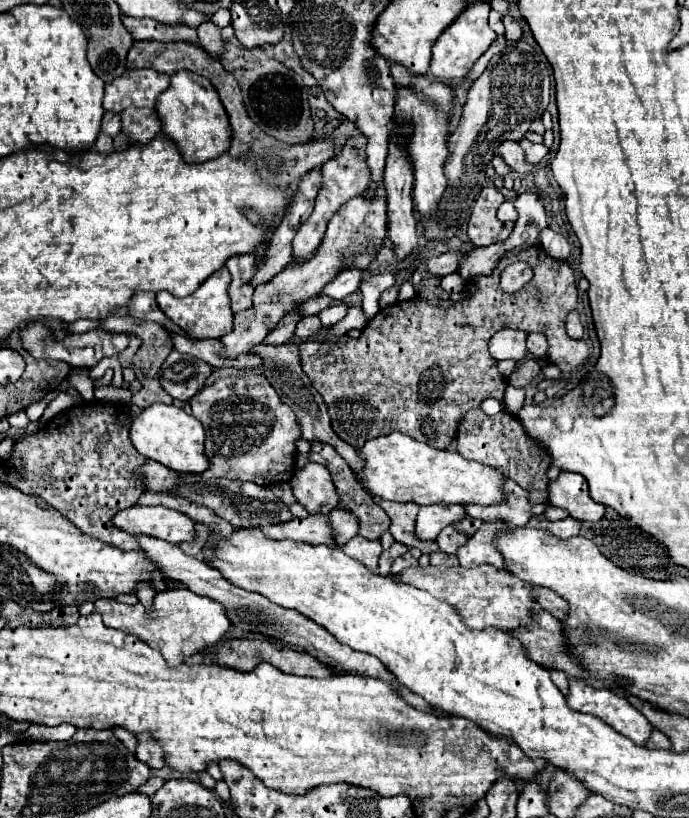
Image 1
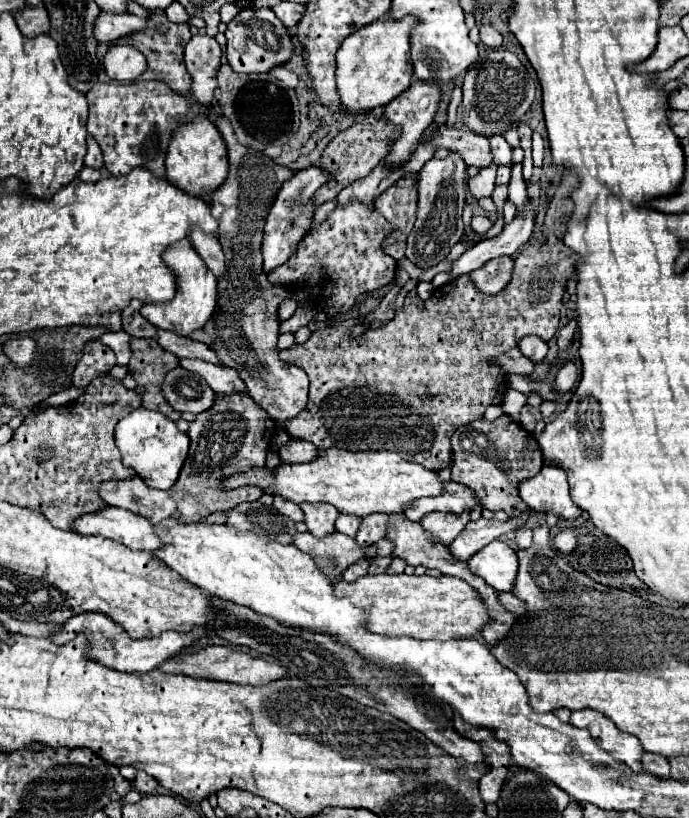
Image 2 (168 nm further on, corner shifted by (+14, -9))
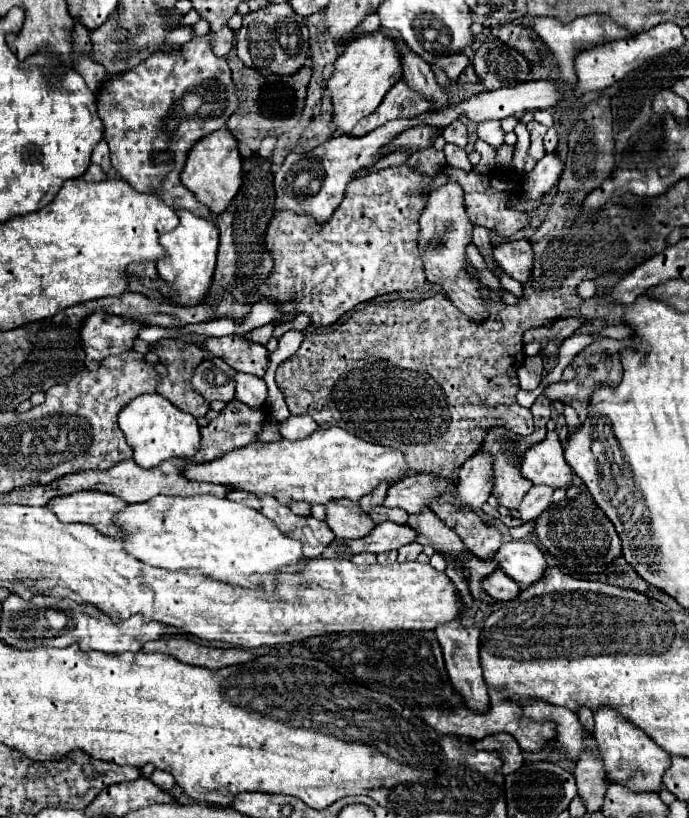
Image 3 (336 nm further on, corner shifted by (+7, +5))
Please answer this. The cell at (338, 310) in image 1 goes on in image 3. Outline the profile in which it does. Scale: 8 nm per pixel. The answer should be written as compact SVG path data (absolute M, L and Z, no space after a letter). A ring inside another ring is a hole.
M287 331L281 339L279 339L279 347L277 347L277 351L273 351L271 355L269 355L269 367L267 369L271 369L271 371L277 371L277 367L289 357L289 355L293 355L297 349L299 349L299 345L301 345L301 341L305 339L305 331Z

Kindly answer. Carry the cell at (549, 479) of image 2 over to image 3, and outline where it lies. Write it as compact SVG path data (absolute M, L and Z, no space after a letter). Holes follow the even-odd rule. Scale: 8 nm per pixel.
M549 431L545 441L525 453L521 475L533 485L549 485L553 489L569 489L573 485L573 471L563 459L563 447L555 431Z

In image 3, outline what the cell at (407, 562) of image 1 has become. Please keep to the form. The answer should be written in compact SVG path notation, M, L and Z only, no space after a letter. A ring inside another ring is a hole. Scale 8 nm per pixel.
M409 543L399 549L399 561L413 561L413 559L417 559L417 555L421 551L423 551L423 547L419 543Z

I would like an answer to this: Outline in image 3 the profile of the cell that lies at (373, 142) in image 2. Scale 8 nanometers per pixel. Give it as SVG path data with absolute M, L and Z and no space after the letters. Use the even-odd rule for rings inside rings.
M405 81L395 83L389 93L385 95L385 99L381 101L381 105L367 117L363 117L351 131L351 137L361 137L365 133L371 133L373 129L381 127L385 121L395 119L395 117L417 117L421 113L427 113L431 107L431 103L427 99L423 99L421 95L413 93Z

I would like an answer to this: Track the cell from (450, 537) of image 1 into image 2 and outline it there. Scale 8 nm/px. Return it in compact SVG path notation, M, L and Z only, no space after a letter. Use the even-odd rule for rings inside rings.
M530 509L522 513L520 517L508 517L506 521L496 521L496 519L484 519L480 517L478 521L470 521L466 529L450 543L450 551L456 559L470 559L474 553L478 553L482 547L492 543L494 539L500 539L502 535L516 531L522 527L530 517Z

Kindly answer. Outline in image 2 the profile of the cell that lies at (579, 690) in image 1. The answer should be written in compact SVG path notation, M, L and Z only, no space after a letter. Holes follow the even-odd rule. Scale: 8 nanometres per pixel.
M582 709L572 713L570 723L580 729L588 729L592 739L598 743L600 749L610 753L616 761L628 765L634 773L642 771L642 745L640 741L620 731L606 715L596 713L594 709Z

